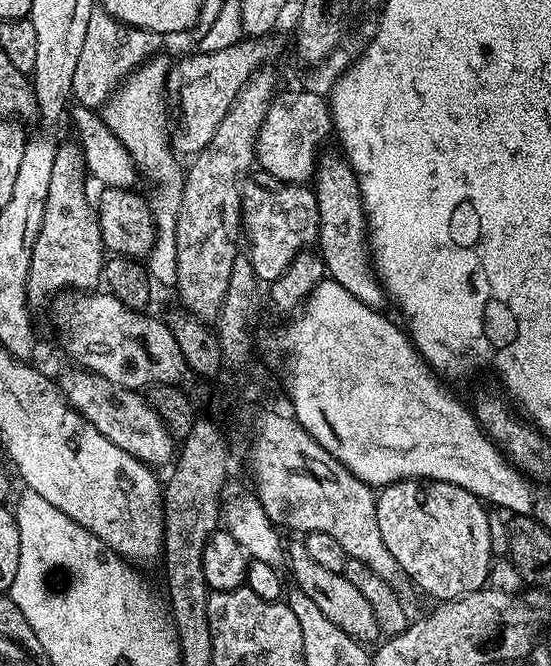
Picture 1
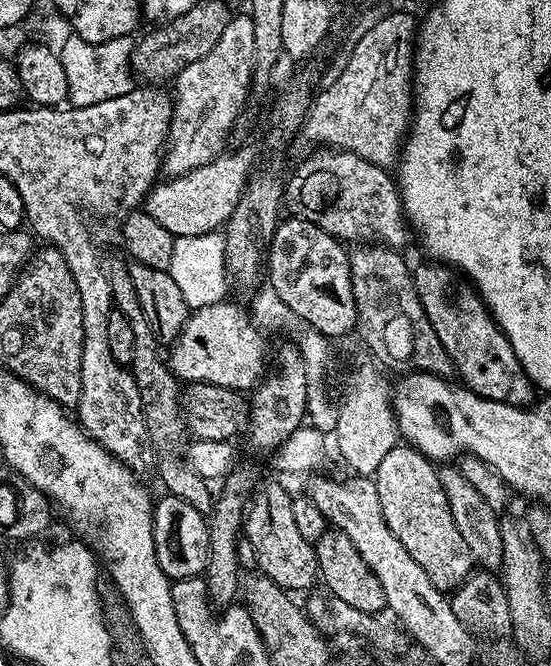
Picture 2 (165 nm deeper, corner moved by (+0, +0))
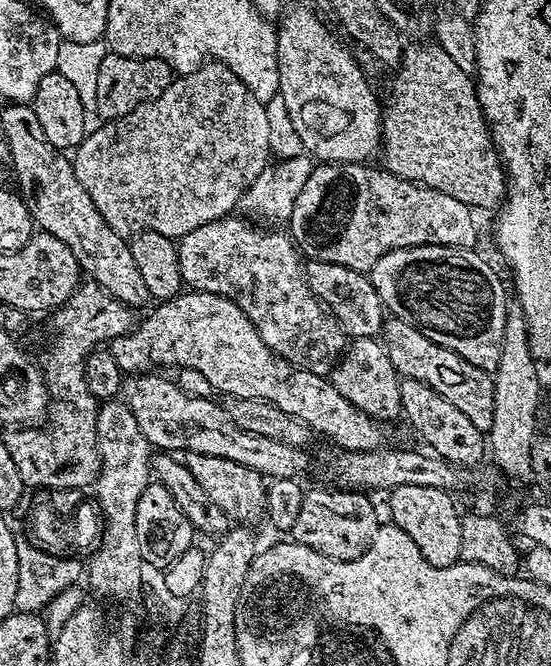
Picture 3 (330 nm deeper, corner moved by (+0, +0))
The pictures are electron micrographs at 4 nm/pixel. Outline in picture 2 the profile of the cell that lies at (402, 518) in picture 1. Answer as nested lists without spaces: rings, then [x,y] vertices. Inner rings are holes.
[[[397,442],[394,450],[382,458],[375,474],[378,502],[382,502],[382,514],[386,518],[386,526],[394,530],[398,542],[410,550],[410,558],[430,574],[430,582],[442,590],[455,590],[464,583],[468,573],[473,571],[474,561],[462,534],[458,534],[458,526],[454,524],[454,514],[450,510],[450,502],[446,498],[446,490],[442,490],[440,473],[437,465],[418,449],[407,442]]]

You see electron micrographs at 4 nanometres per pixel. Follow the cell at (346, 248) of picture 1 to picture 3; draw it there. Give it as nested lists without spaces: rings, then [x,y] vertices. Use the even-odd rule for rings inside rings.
[[[393,319],[387,325],[386,336],[387,332],[393,344],[393,348],[390,348],[392,362],[396,365],[401,377],[426,382],[426,386],[438,390],[438,394],[442,394],[446,402],[458,406],[458,410],[462,410],[462,414],[466,414],[466,418],[470,418],[470,422],[474,422],[474,426],[478,426],[480,432],[489,431],[494,419],[494,386],[493,377],[489,373],[466,362],[466,358],[454,354],[446,346],[438,346],[430,342],[430,338],[417,335],[416,344],[408,340],[414,336],[414,332],[411,327],[406,326],[403,319]]]

